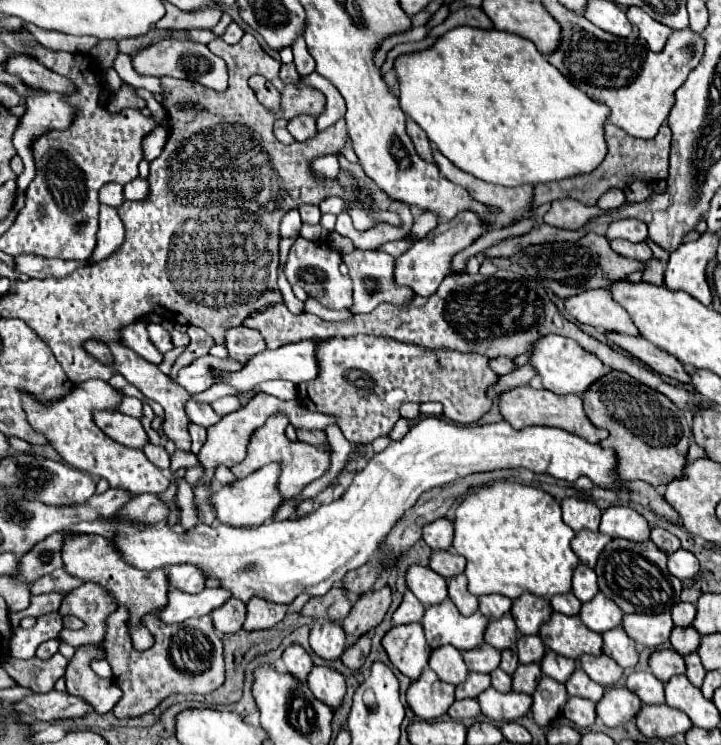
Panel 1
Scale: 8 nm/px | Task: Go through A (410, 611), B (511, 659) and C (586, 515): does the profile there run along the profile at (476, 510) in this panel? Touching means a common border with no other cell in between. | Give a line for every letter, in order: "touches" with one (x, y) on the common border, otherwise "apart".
A: apart
B: apart
C: touches (563, 518)

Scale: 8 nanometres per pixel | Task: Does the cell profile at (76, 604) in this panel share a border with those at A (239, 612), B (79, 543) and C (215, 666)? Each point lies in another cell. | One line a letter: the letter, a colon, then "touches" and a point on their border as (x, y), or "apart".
A: apart
B: touches (106, 588)
C: touches (105, 625)

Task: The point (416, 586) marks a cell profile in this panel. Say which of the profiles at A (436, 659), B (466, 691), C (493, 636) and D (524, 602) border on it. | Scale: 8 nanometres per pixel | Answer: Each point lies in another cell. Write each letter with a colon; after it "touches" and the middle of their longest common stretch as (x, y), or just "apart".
A: apart
B: apart
C: apart
D: apart

